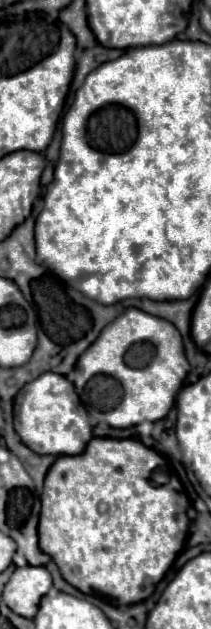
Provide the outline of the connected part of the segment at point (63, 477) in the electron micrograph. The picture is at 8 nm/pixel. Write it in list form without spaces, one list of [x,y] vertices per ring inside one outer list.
[[[92,438],[78,456],[60,456],[48,470],[42,492],[38,536],[42,550],[58,564],[62,578],[84,594],[100,592],[119,606],[146,600],[173,566],[189,537],[189,499],[177,476],[156,486],[156,472],[174,472],[166,458],[135,438]]]

